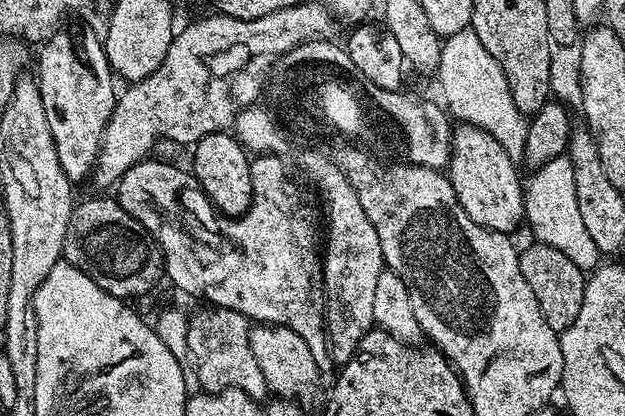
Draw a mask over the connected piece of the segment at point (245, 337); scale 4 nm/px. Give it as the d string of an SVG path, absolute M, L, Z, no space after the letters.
M206 305L188 315L187 348L192 365L199 376L202 391L217 394L221 390L242 390L248 398L264 399L267 387L259 364L255 364L255 352L251 352L248 318L231 308Z

